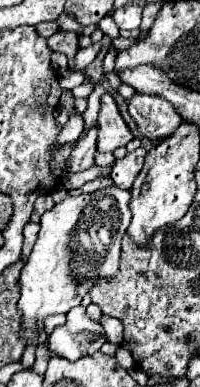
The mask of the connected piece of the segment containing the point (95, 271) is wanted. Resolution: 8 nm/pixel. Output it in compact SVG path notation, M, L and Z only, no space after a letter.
M117 186L99 188L93 194L81 196L67 196L63 202L55 204L49 212L41 216L41 230L39 238L33 246L33 252L19 276L19 302L17 308L21 310L21 332L19 338L25 340L25 346L37 346L39 334L45 332L45 318L59 312L69 312L73 306L79 306L83 296L95 286L95 278L111 278L119 270L119 256L121 256L121 240L125 230L131 222L129 212L129 190L121 190Z

